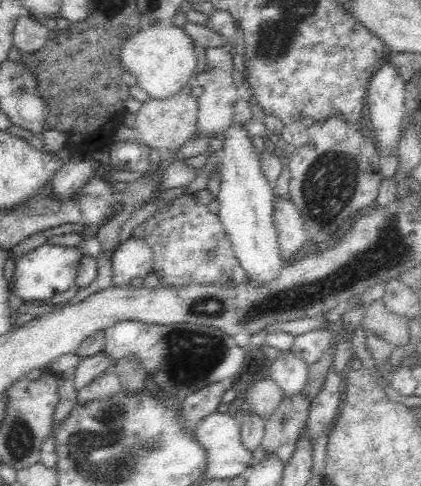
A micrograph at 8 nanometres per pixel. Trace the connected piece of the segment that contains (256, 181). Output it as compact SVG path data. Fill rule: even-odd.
M232 122L224 132L223 149L220 153L219 219L230 238L234 255L246 277L258 285L270 285L279 274L282 264L280 244L273 223L273 186L262 174L259 154L252 145L252 138L242 129L244 122Z

